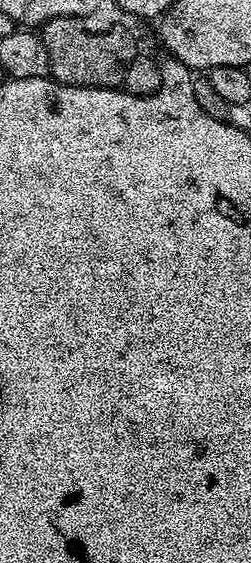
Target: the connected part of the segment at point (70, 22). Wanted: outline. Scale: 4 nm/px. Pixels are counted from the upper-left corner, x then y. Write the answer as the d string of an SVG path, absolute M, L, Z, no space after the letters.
M102 16L58 17L41 27L49 55L50 76L62 85L86 89L114 89L122 86L129 63L137 56L135 37L119 21L102 21Z

